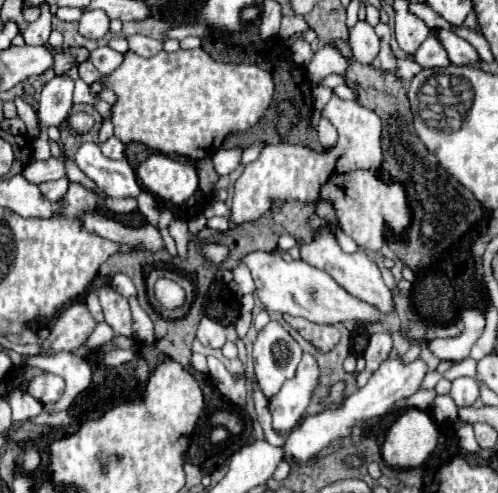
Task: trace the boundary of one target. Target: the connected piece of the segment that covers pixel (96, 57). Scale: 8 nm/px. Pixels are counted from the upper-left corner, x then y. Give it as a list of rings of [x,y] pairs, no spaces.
[[[96,47],[92,53],[90,53],[90,63],[102,73],[102,75],[108,75],[112,73],[120,63],[122,63],[124,55],[110,49],[110,47]]]

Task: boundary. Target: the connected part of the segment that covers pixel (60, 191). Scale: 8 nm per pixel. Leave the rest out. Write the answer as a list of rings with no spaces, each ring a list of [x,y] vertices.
[[[64,177],[64,179],[58,179],[58,181],[40,183],[38,187],[40,187],[40,191],[42,191],[42,193],[44,193],[48,199],[56,201],[56,199],[62,199],[62,197],[66,195],[66,191],[68,191],[68,185],[70,185],[70,181],[68,181],[68,177]]]

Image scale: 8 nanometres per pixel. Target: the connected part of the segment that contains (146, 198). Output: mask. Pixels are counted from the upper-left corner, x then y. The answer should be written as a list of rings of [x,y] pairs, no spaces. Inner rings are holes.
[[[144,191],[140,197],[138,197],[138,209],[144,213],[144,217],[148,219],[148,223],[152,225],[158,225],[158,215],[160,215],[160,209],[156,205],[156,199]]]

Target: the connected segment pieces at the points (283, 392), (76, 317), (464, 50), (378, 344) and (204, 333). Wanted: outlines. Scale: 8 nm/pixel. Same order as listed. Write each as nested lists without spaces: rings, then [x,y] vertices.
[[[304,353],[296,369],[296,377],[284,383],[274,401],[270,399],[274,431],[286,433],[296,425],[296,421],[300,421],[300,417],[306,413],[310,405],[318,379],[320,379],[320,369],[316,359],[310,353]]]
[[[76,301],[66,307],[56,321],[50,325],[50,337],[42,343],[42,347],[50,353],[58,351],[74,351],[78,349],[94,331],[96,321],[92,319],[84,301]]]
[[[436,29],[436,39],[444,45],[444,49],[448,51],[448,57],[454,65],[474,65],[480,63],[480,55],[476,53],[476,49],[462,37],[454,35],[452,31],[446,29]]]
[[[374,333],[370,337],[370,343],[368,343],[366,351],[364,351],[366,369],[358,377],[358,387],[364,387],[364,383],[368,383],[372,371],[376,371],[376,367],[380,367],[380,363],[384,363],[384,359],[390,357],[390,351],[392,351],[390,333]]]
[[[204,317],[198,325],[198,333],[196,333],[196,339],[202,343],[202,345],[208,345],[208,347],[222,347],[226,343],[226,335],[224,335],[224,327],[210,319],[210,317]]]

